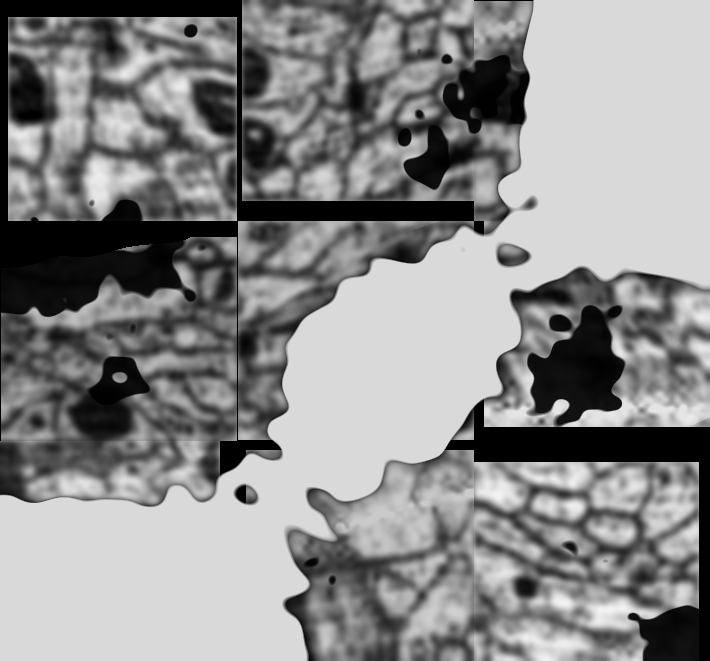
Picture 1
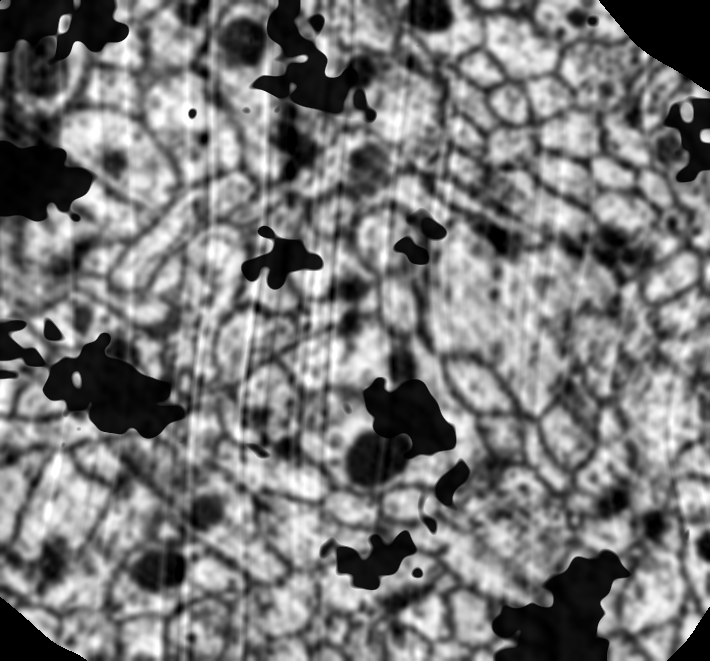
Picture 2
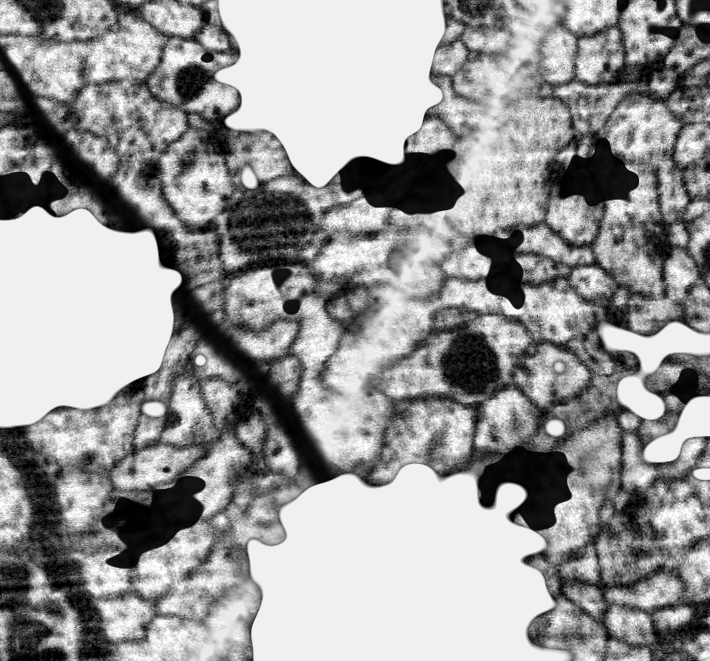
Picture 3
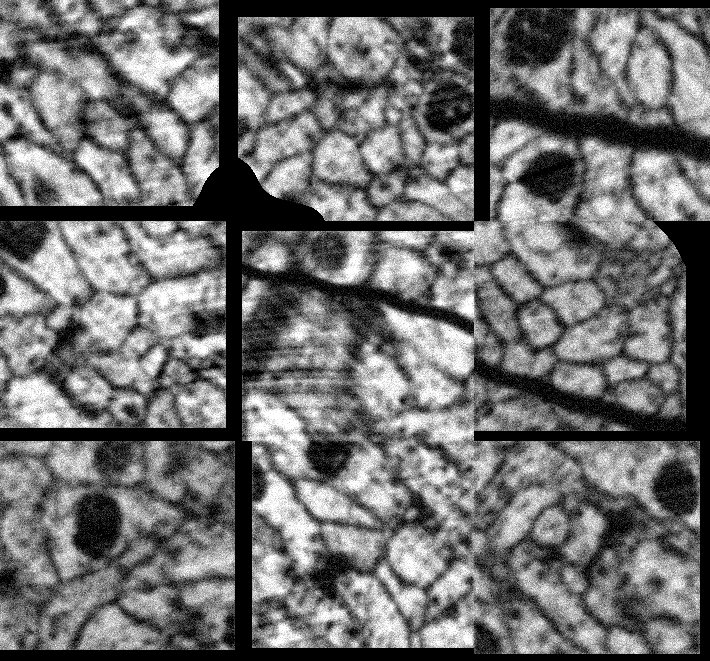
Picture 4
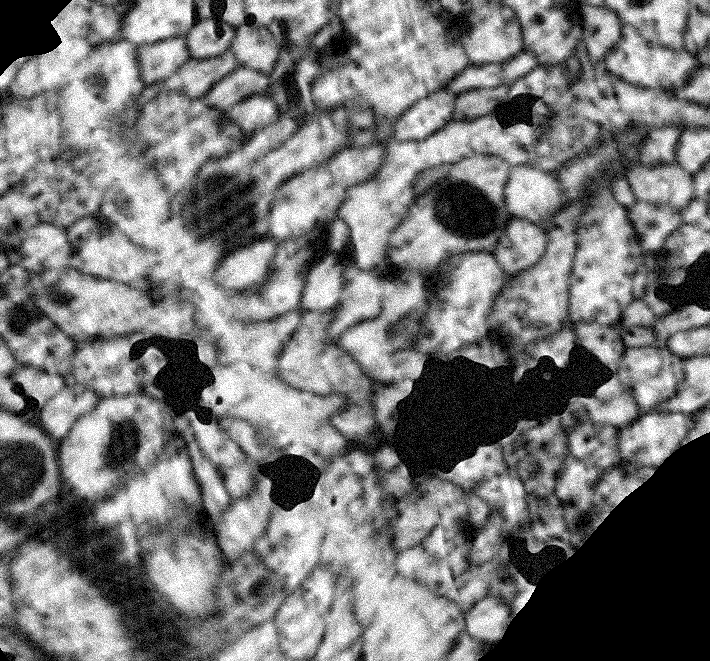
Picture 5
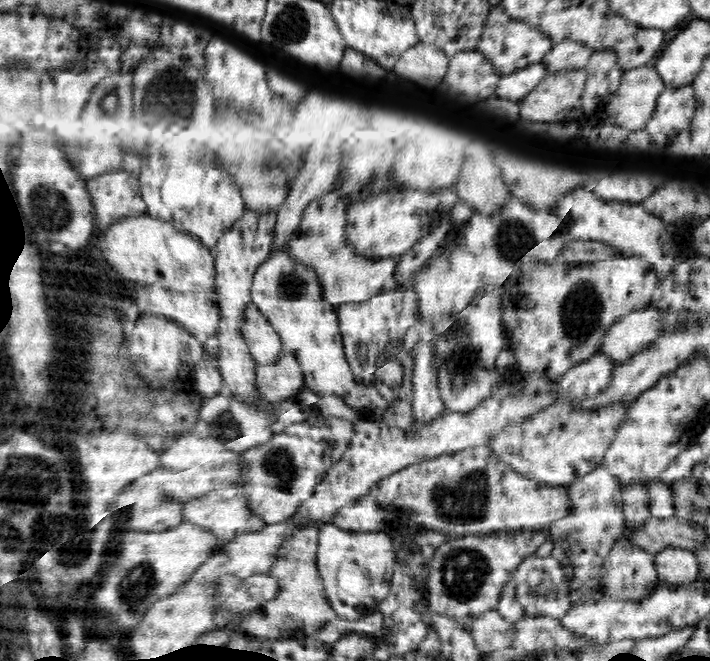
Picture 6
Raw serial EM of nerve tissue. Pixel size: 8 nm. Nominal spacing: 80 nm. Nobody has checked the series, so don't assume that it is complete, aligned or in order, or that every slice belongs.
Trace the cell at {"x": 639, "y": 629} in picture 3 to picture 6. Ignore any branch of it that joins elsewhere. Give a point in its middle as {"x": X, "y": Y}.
{"x": 673, "y": 565}

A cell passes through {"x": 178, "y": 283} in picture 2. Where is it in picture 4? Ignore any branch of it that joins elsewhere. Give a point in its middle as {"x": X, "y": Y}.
{"x": 447, "y": 434}

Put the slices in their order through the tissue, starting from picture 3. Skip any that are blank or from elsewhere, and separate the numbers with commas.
3, 5, 2, 6, 4, 1

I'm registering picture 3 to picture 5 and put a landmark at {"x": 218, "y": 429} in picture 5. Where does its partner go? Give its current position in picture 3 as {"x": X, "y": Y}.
{"x": 194, "y": 379}

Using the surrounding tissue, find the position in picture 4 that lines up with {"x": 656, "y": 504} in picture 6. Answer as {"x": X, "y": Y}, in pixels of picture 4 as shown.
{"x": 145, "y": 361}

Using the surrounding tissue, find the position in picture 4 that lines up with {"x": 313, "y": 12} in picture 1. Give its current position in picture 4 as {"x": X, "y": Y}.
{"x": 103, "y": 228}

